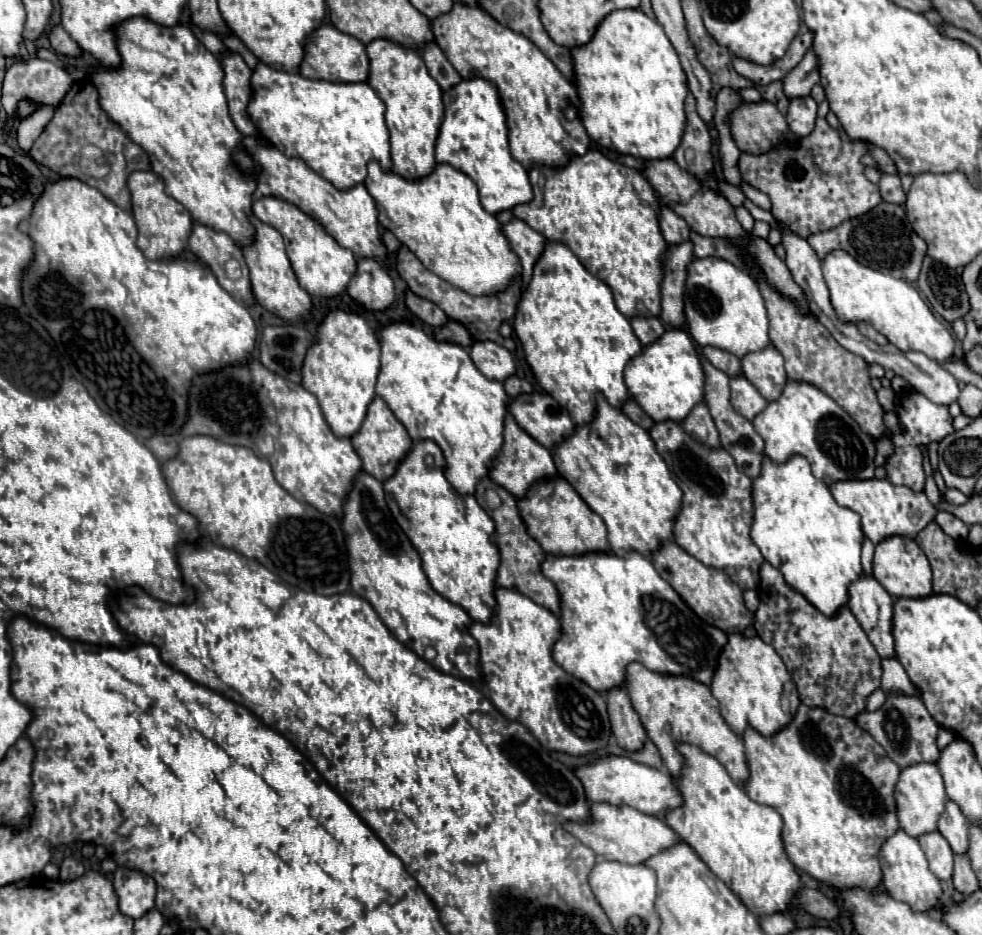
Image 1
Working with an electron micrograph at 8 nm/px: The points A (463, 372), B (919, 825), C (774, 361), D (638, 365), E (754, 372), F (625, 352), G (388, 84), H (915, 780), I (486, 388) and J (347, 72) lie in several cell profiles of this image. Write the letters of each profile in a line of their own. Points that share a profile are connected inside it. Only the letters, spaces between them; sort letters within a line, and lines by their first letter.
A I
B H
C E
D
F
G
J

